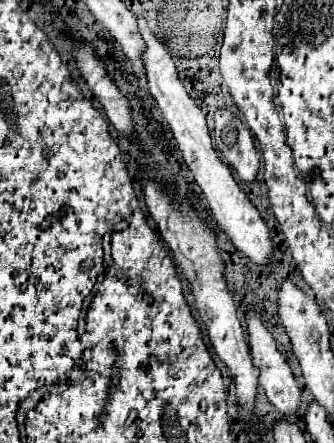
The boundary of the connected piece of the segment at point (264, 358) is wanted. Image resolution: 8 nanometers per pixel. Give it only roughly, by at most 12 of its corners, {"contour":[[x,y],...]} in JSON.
{"contour":[[247,312],[249,350],[259,384],[281,414],[303,400],[293,370],[271,332]]}

